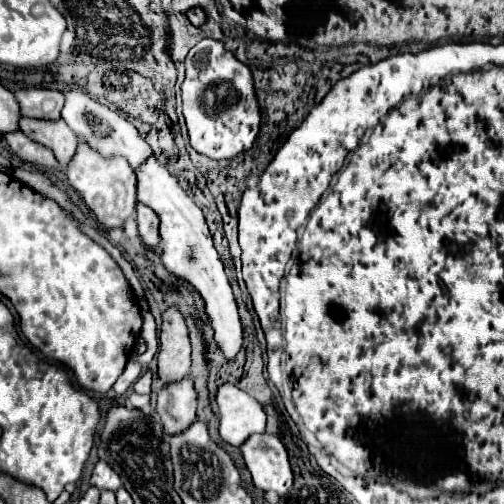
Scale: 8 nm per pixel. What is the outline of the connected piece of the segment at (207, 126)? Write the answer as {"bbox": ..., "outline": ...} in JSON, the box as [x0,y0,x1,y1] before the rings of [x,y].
{"bbox":[181,39,261,159],"outline":[[[201,39],[187,53],[185,69],[187,69],[187,75],[185,75],[185,81],[181,83],[181,97],[183,97],[183,115],[187,121],[191,147],[209,159],[231,159],[241,151],[249,149],[261,125],[261,115],[259,115],[257,99],[253,93],[251,71],[241,61],[237,61],[235,55],[227,51],[221,41],[215,41],[215,39]]]}

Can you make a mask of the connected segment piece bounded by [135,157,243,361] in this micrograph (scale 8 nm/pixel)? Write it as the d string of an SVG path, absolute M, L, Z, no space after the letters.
M155 157L147 159L139 169L135 169L135 173L139 181L137 183L139 203L151 207L161 219L161 227L159 227L161 241L163 241L161 259L163 259L165 269L171 275L187 281L191 287L197 289L197 293L201 295L205 303L205 313L209 317L209 325L213 327L215 343L221 355L233 361L243 345L243 327L241 327L241 319L237 313L237 303L235 303L231 285L225 275L223 261L219 259L213 247L211 233L203 217L203 211L187 197L187 193L179 187L177 179Z

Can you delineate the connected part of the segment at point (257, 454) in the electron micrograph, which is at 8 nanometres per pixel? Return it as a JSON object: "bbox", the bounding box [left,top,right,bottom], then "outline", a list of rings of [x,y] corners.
{"bbox":[239,433,293,495],"outline":[[[257,433],[245,439],[239,449],[257,489],[275,491],[279,495],[285,495],[291,489],[293,473],[287,449],[279,437],[269,433]]]}

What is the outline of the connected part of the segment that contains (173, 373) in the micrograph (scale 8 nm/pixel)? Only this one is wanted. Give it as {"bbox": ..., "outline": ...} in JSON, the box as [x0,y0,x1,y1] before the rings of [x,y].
{"bbox":[157,307,191,385],"outline":[[[175,307],[163,311],[159,341],[161,345],[157,353],[157,361],[159,361],[157,375],[161,383],[169,385],[185,379],[191,369],[191,343],[185,321]]]}

